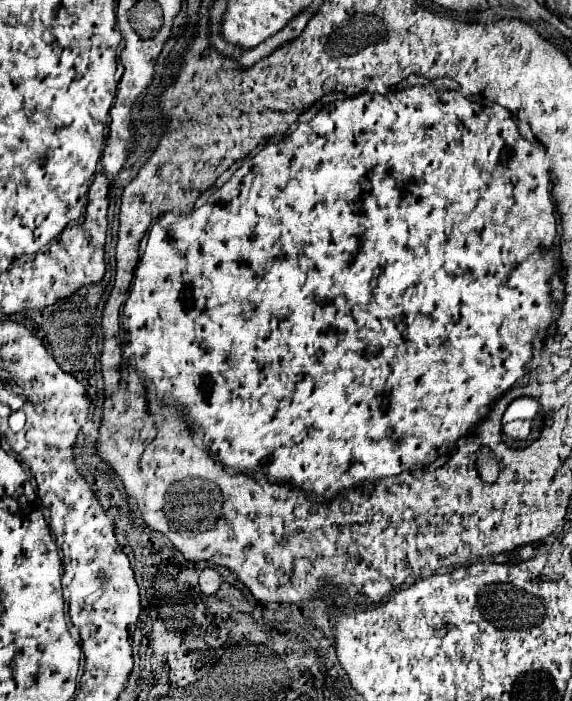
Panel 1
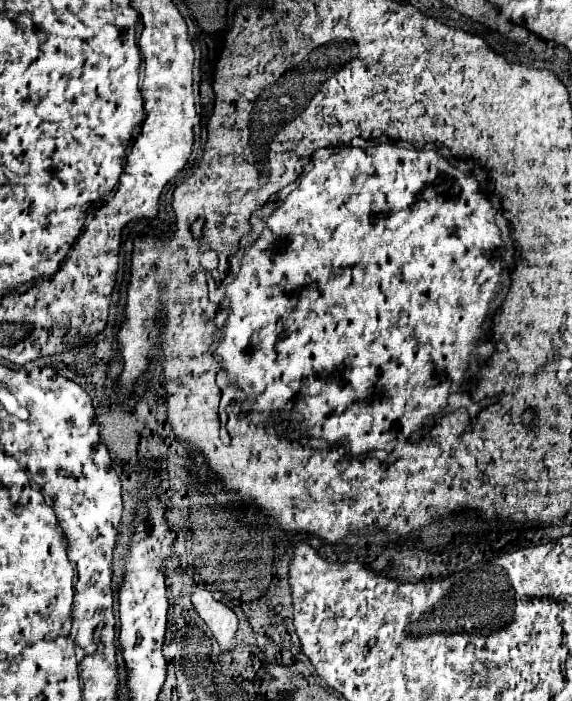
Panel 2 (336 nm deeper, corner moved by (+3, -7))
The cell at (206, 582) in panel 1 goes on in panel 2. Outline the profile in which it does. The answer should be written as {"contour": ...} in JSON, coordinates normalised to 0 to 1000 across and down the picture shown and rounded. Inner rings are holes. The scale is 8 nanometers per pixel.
{"contour":[[[357,840],[336,846],[336,863],[343,874],[360,886],[371,906],[381,912],[388,929],[402,929],[409,923],[409,903],[416,892],[413,874]]]}

